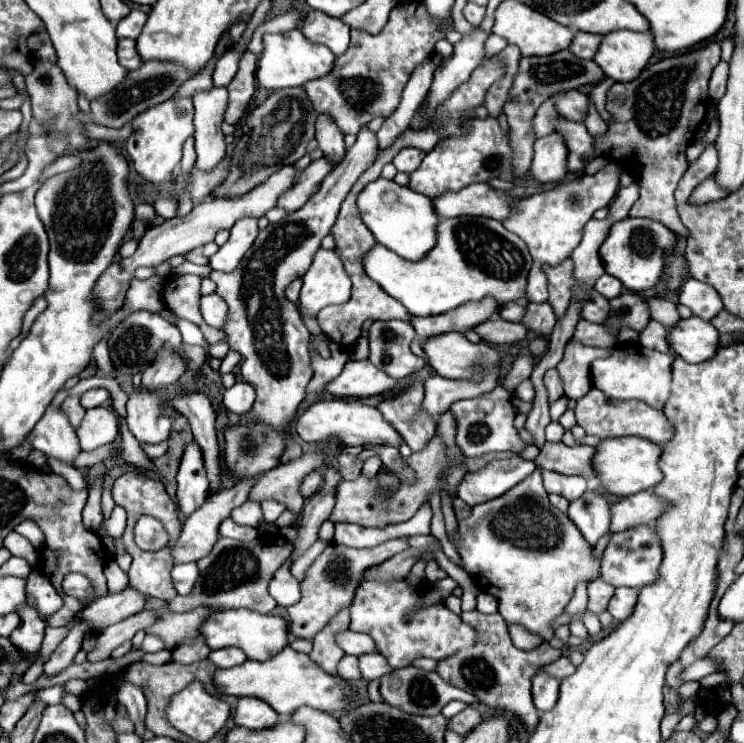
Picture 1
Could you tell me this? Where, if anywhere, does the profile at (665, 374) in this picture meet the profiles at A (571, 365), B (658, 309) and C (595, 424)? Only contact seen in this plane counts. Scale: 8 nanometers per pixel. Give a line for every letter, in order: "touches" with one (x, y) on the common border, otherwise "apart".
A: touches (590, 366)
B: apart
C: touches (626, 400)

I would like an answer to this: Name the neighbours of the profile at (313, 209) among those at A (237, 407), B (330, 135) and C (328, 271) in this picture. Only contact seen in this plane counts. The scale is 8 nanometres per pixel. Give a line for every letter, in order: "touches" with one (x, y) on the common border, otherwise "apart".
A: touches (253, 389)
B: touches (341, 156)
C: touches (311, 262)

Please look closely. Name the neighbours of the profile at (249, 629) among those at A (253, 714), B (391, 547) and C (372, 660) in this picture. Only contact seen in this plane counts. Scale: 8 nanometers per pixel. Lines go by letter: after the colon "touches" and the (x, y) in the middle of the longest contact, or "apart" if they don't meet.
A: apart
B: touches (287, 627)
C: apart

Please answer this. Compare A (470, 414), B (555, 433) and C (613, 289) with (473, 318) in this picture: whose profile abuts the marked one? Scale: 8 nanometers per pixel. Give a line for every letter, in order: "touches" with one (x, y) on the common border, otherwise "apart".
A: apart
B: apart
C: apart

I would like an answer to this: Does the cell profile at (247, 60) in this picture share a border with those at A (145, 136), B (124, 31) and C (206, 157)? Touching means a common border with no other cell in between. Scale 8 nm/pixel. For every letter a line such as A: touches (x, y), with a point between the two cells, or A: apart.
A: apart
B: apart
C: touches (227, 103)

